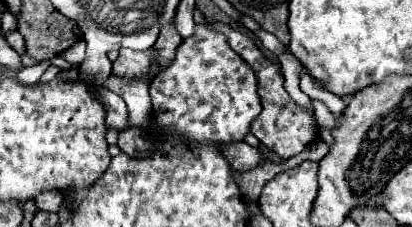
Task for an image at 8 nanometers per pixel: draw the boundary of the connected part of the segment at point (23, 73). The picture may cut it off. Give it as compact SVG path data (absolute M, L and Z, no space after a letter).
M42 61L35 66L23 67L18 71L17 79L22 85L33 85L40 80L50 65L49 61Z

